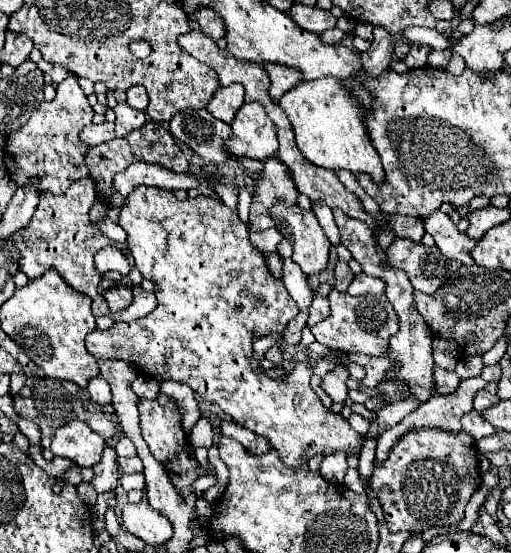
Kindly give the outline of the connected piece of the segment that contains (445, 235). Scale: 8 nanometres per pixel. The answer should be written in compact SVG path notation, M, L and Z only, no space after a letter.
M432 212L432 216L428 216L428 220L424 222L424 228L428 234L434 236L436 246L440 248L440 252L450 258L450 260L458 260L464 266L472 266L474 260L470 256L472 248L474 248L474 240L470 240L464 232L458 232L456 224L452 224L452 220L438 212Z

